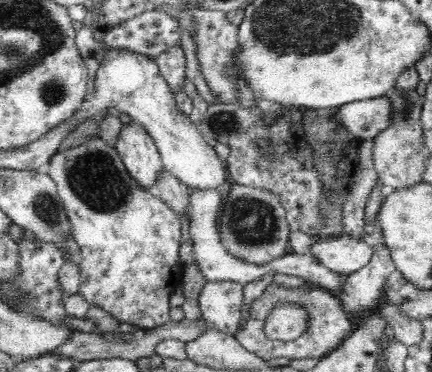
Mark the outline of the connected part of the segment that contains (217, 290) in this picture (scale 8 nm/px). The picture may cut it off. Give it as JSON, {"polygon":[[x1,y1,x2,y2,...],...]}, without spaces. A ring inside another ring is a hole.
{"polygon":[[227,280,204,284,199,296,199,305,208,327,236,335,243,317,243,286]]}

